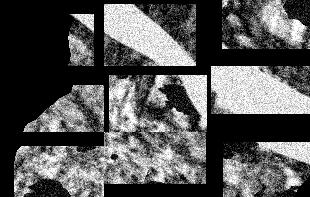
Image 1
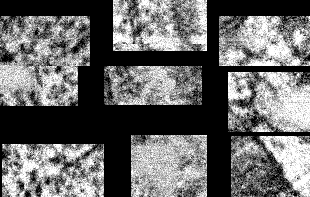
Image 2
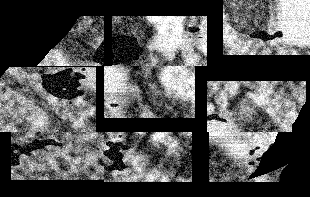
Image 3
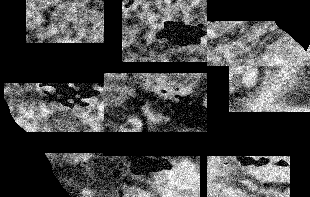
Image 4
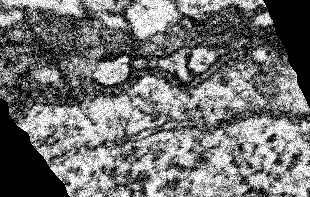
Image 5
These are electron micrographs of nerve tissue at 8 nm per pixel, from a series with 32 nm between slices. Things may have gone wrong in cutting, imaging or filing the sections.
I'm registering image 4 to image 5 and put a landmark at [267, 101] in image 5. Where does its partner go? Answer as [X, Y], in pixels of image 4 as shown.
[62, 111]

